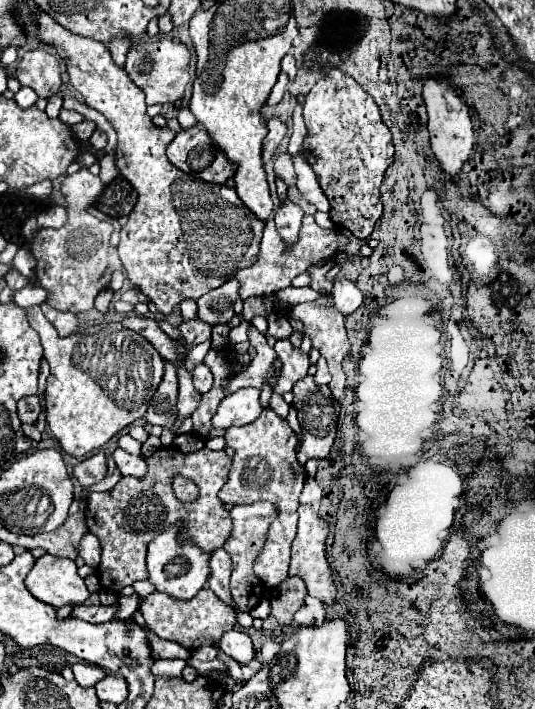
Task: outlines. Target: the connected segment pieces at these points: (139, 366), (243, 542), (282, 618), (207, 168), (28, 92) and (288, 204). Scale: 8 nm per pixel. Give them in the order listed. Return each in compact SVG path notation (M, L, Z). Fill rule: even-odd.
M39 306L27 308L27 318L39 332L45 360L51 366L47 378L47 424L67 454L85 458L119 430L145 416L149 398L153 398L163 378L165 360L141 334L113 322L61 338L53 324L43 320Z
M255 502L249 506L233 506L231 518L233 518L233 534L231 534L229 542L225 544L225 550L233 560L231 594L233 594L235 604L239 606L239 610L249 612L251 608L255 608L261 602L263 592L265 592L263 582L253 574L253 562L255 562L257 554L261 554L261 546L265 544L265 538L267 538L267 528L277 518L277 508L271 502ZM245 508L249 508L247 522L245 522Z
M287 578L275 590L271 590L271 616L279 624L291 624L293 614L303 606L305 596L305 582L301 578Z
M199 126L181 130L167 146L167 156L169 162L179 170L203 176L203 182L211 184L225 184L229 178L235 176L237 170L237 164L229 162L223 150L213 144L207 130Z
M21 88L13 98L21 108L31 108L37 102L37 94L31 88Z
M285 198L275 212L277 230L289 246L297 242L297 234L299 234L299 228L301 228L301 218L303 218L303 210L297 204L293 204L289 198Z

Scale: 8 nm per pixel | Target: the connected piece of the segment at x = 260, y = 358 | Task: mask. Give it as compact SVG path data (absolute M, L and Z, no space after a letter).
M251 326L249 330L249 342L251 346L257 350L253 362L249 364L247 370L243 370L241 374L237 374L237 378L231 380L229 384L229 392L235 392L239 388L263 388L265 382L271 384L271 388L275 388L277 378L275 378L275 366L273 362L277 360L277 352L267 344L265 336Z

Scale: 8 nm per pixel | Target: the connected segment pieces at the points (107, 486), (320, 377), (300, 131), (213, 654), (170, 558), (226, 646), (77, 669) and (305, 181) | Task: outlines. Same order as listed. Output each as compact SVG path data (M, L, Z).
M109 456L109 470L107 470L107 476L99 482L99 484L95 484L95 486L91 486L91 488L87 488L87 490L83 490L83 498L87 498L89 496L89 492L107 492L107 490L111 490L119 480L121 480L121 472L117 470L117 464L113 462L113 458Z
M319 358L319 362L317 362L317 374L315 374L315 382L317 382L317 384L329 384L329 382L331 382L331 374L329 374L329 370L327 370L325 358Z
M298 103L293 113L293 132L288 145L288 152L291 155L301 152L306 135L307 129L303 119L303 106Z
M203 646L192 651L192 657L200 661L211 661L217 657L218 649L214 646Z
M173 524L163 534L155 536L149 544L147 552L147 570L149 570L149 582L155 584L159 592L167 592L179 600L193 598L209 580L209 552L203 552L197 542L193 540L181 540L183 526Z
M229 630L221 636L219 648L239 664L249 664L253 660L253 644L245 632Z
M75 664L73 666L73 674L75 674L75 680L79 686L95 686L95 682L103 680L105 678L105 670L99 668L99 666L93 666L93 664Z
M297 154L297 156L293 156L293 164L295 164L295 172L297 172L297 188L303 194L303 198L307 202L311 202L317 210L329 212L329 202L327 202L323 190L319 188L317 176L311 170L311 166L307 164L307 160L301 154Z

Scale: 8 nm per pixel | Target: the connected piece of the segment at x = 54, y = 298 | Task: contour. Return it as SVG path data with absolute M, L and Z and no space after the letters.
M87 168L65 176L61 182L61 194L67 200L67 224L57 230L41 228L29 242L29 250L37 258L37 280L49 290L49 304L61 312L79 314L91 310L97 294L109 286L113 272L123 268L117 248L109 242L114 231L111 219L93 206L101 192L103 184L99 176L93 176Z

